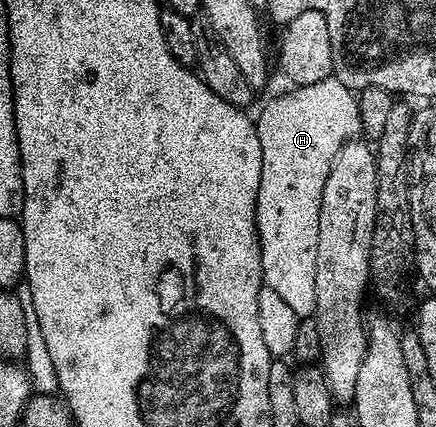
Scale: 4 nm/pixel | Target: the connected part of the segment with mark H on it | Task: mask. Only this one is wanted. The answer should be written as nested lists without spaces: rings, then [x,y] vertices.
[[[335,77],[317,81],[314,85],[302,85],[288,89],[285,95],[276,95],[260,111],[260,116],[255,116],[254,122],[258,141],[262,145],[262,175],[258,181],[258,201],[256,202],[256,232],[260,238],[260,260],[262,261],[262,283],[263,286],[274,289],[294,309],[294,313],[300,316],[315,316],[317,294],[314,293],[314,265],[318,261],[318,209],[322,209],[322,189],[326,189],[326,177],[330,177],[330,169],[334,157],[342,149],[346,142],[355,140],[361,134],[360,118],[358,117],[357,92],[352,88],[342,85]]]

